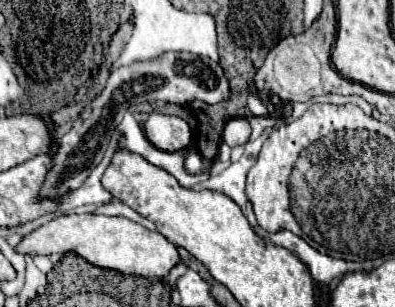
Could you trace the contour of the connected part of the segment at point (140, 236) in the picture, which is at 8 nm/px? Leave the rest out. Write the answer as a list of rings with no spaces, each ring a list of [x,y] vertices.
[[[92,213],[60,215],[28,233],[16,249],[26,255],[64,255],[72,251],[96,267],[140,275],[150,281],[164,281],[168,273],[180,263],[178,249],[158,231],[150,231],[124,217],[106,217]]]

